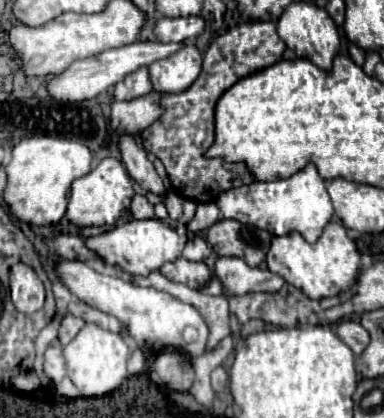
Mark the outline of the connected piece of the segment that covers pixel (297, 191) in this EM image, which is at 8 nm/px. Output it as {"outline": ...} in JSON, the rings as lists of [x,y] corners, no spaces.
{"outline":[[[308,164],[304,170],[296,172],[294,176],[290,176],[286,180],[252,182],[248,186],[232,188],[218,196],[216,206],[220,208],[224,218],[238,220],[238,222],[244,222],[250,226],[260,226],[262,230],[268,230],[274,236],[282,236],[282,234],[296,230],[308,242],[318,240],[318,236],[322,234],[322,228],[330,222],[330,218],[334,214],[324,180],[320,178],[314,164]]]}

